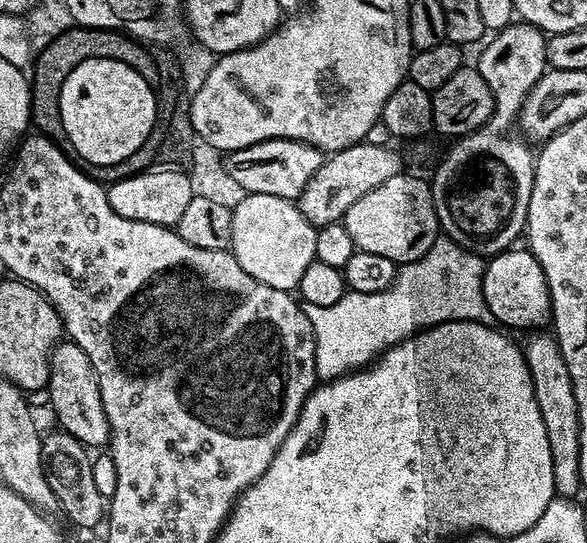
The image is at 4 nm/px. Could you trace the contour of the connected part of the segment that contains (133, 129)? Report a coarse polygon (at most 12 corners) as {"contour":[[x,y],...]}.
{"contour":[[86,59],[60,114],[81,162],[118,167],[157,128],[134,67]]}

